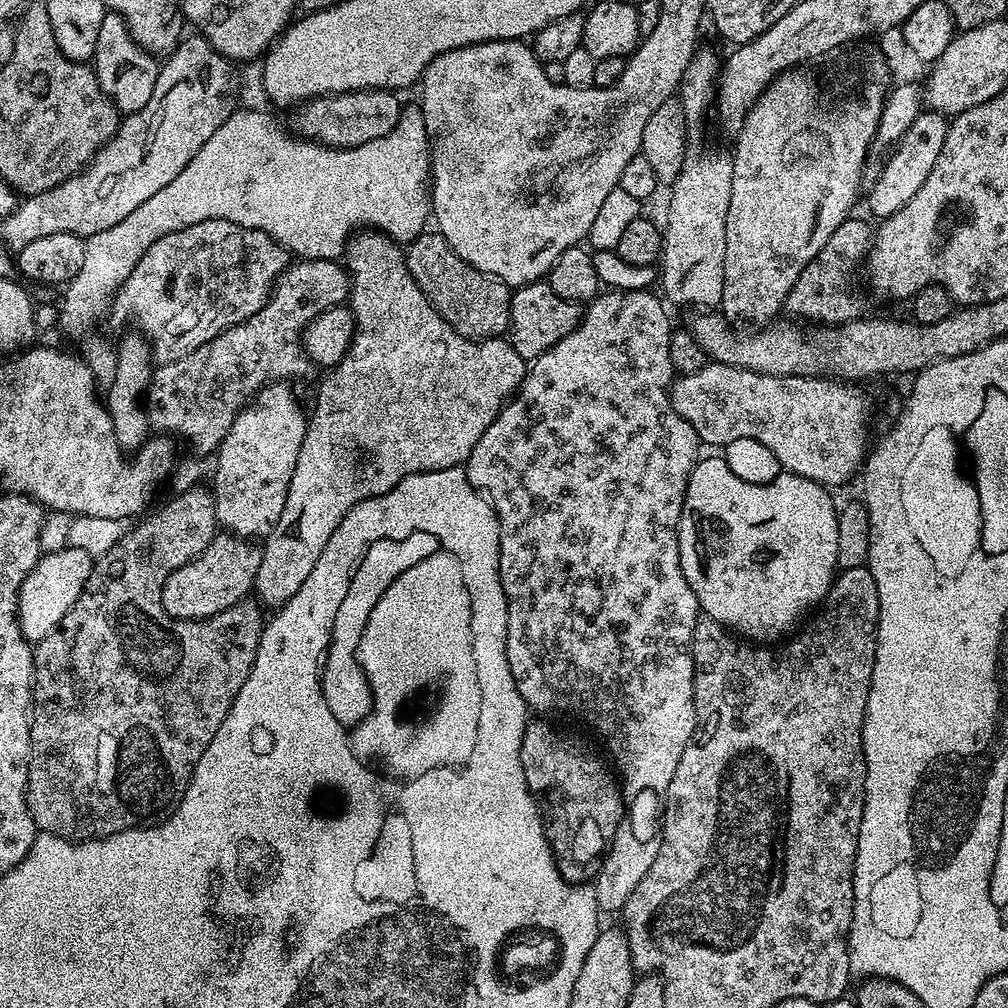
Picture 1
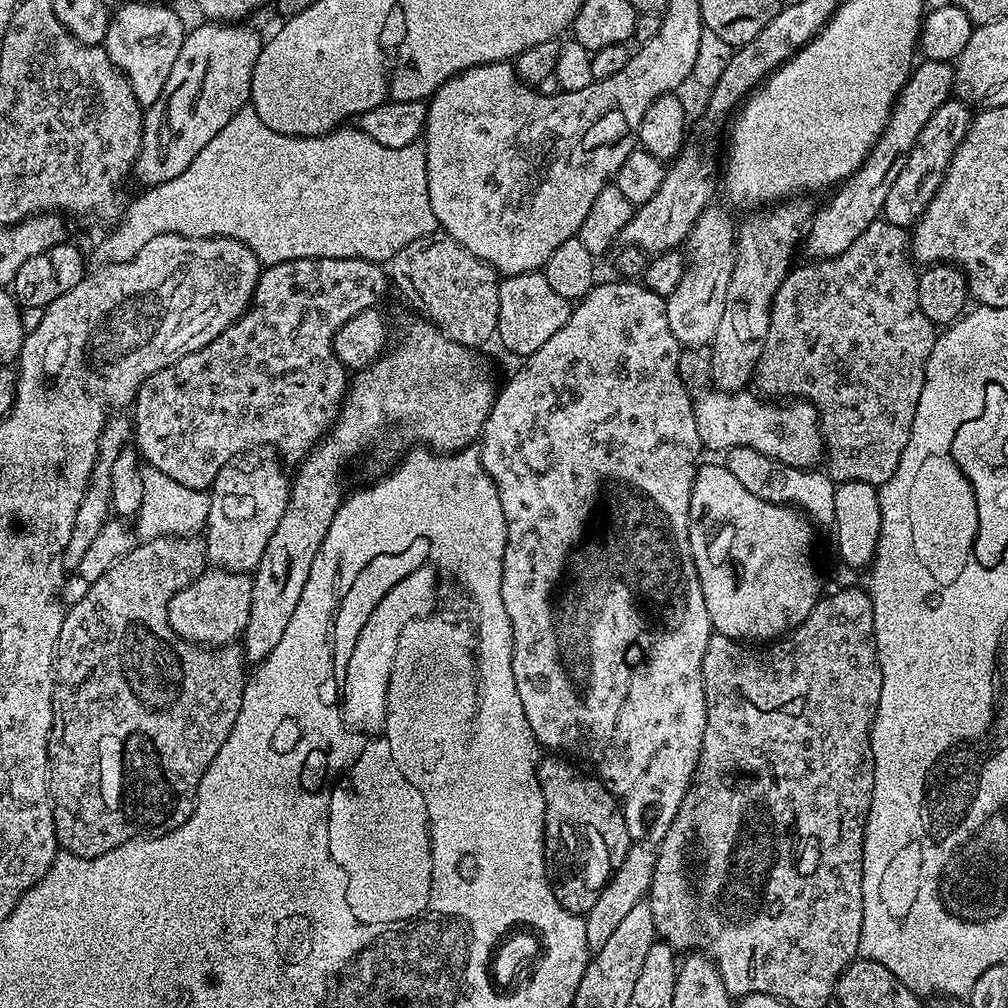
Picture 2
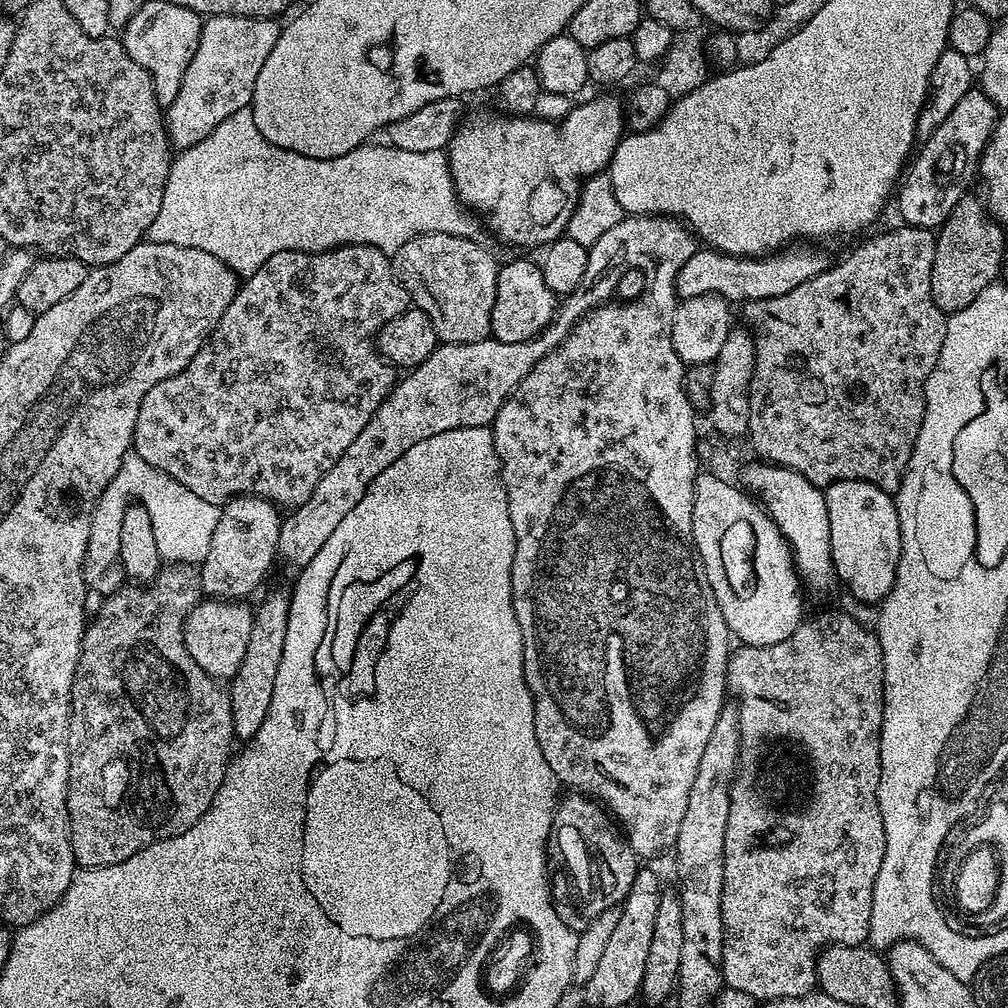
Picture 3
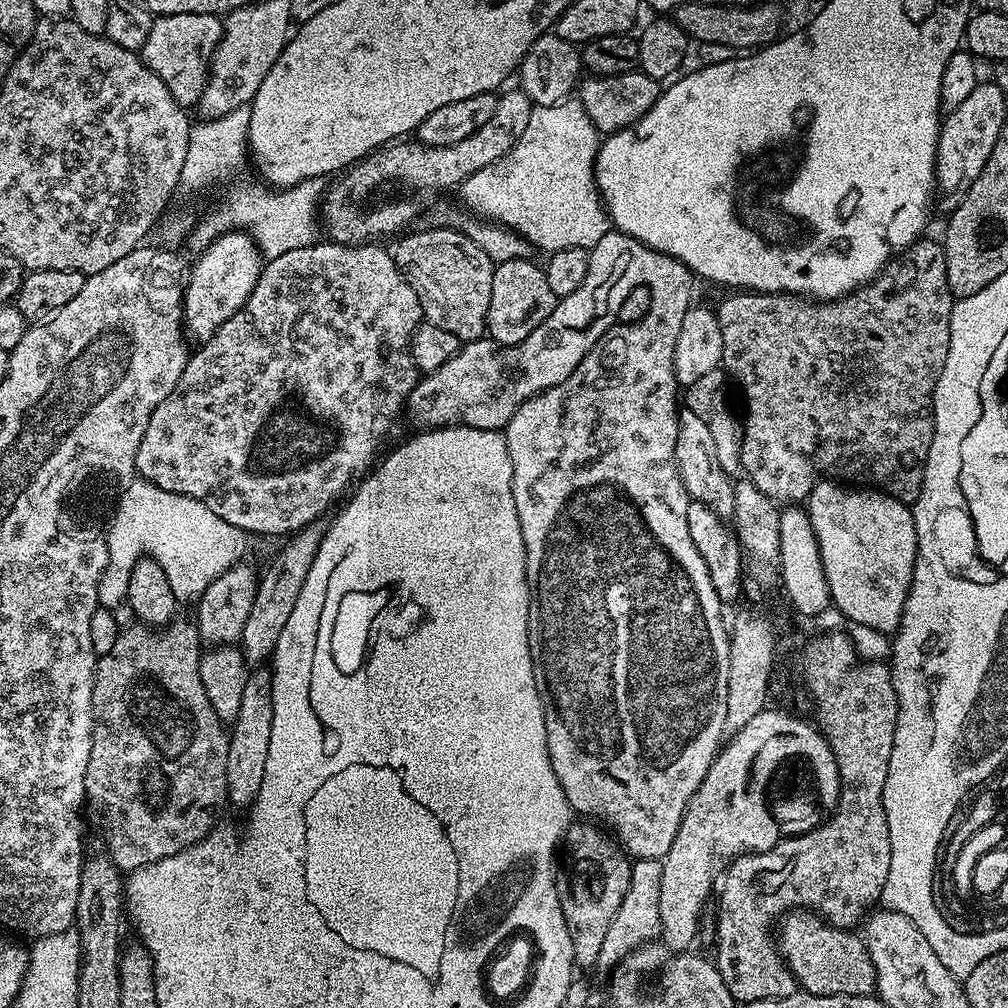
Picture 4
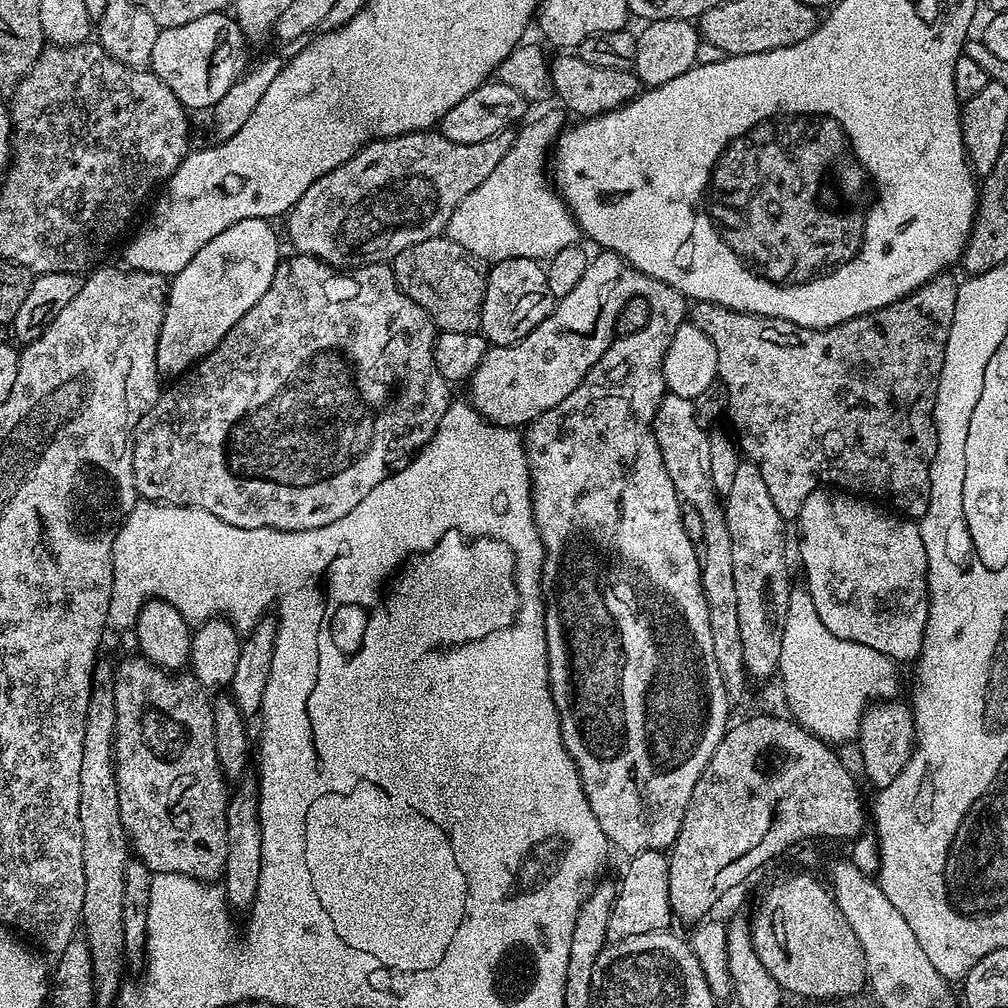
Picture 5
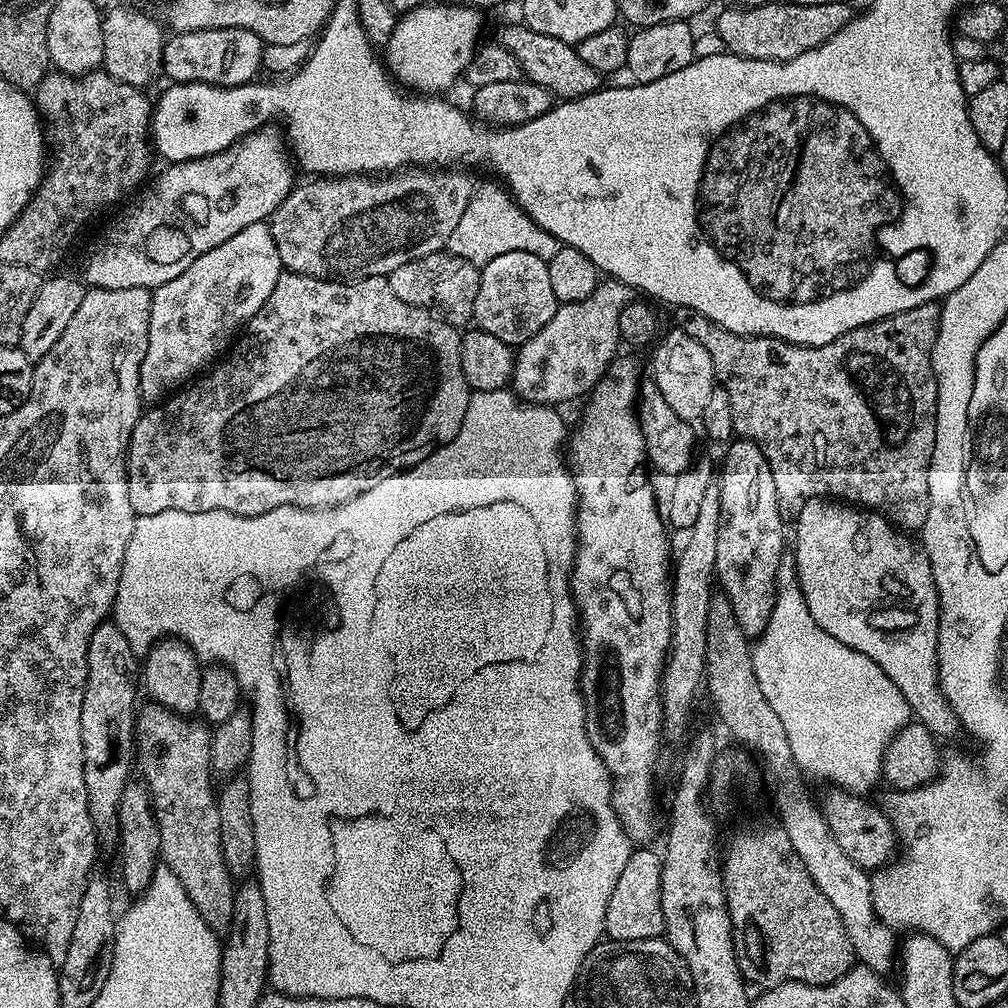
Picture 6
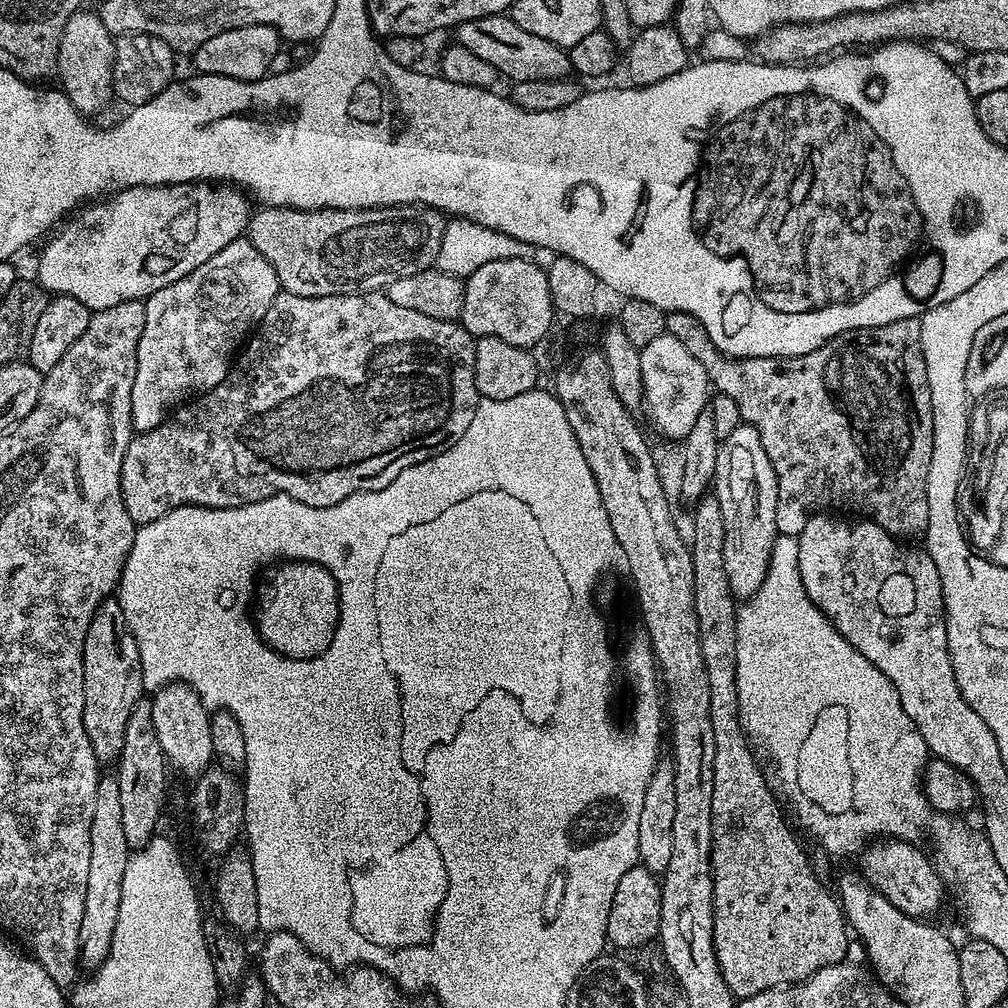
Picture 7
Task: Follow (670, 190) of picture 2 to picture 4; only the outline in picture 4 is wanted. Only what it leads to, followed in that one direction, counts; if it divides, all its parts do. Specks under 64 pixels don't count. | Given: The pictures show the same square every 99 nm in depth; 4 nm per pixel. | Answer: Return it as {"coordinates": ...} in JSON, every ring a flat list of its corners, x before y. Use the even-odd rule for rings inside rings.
{"coordinates":[[609,230,590,249,588,257,590,267,586,269,586,278,582,286,578,286,574,294,559,297,550,315,521,344,497,344,491,338,469,340,454,358,450,358,450,362,438,366,438,370,421,375,416,381,414,390,408,395,406,405,407,415,412,415,413,422,420,424,416,426,427,430,465,424,478,430,494,430,495,432,507,428,510,418,514,418,522,402,534,398,539,392,545,392,558,386,558,382,566,382,566,378,574,374,578,362,582,362,582,358,586,358,588,351,607,334,613,324,617,323,618,306,622,306,626,294,630,294,634,286,644,284,656,294,661,291,660,284,668,284,671,280,680,284,684,292,690,291,694,283,692,271,685,264,630,238,624,232],[309,526,292,533,283,541,284,549,269,562,268,569,259,573,254,606,250,606,250,618,246,618,246,626,238,641,249,665,263,665,276,651,276,643,278,638,282,638,282,630,286,630,294,602,298,602,302,582,306,582,306,574,310,574,310,566,318,554,321,533,316,530]]}

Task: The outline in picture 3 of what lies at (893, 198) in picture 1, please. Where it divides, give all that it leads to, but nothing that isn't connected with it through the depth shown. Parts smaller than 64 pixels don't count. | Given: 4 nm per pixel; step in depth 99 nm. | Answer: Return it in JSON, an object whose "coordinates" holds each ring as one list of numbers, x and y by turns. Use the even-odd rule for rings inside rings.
{"coordinates":[[974,86,966,94,966,98,962,98,962,102,958,102,954,110,950,110,950,118,939,124,919,145,898,188,900,216,904,219,901,221,907,227,936,230,948,221,954,206,969,191,968,172,977,171,980,155,992,137,997,119,996,103,980,91,979,87]]}

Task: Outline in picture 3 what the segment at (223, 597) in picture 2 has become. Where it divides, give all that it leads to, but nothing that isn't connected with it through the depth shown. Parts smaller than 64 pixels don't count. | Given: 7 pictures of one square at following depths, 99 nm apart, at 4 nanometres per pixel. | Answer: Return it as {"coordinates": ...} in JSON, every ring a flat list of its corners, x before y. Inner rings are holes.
{"coordinates":[[215,598,201,599,199,604,190,610,190,614,184,620,184,645,215,680,230,682,238,674,242,666,242,658,246,658,246,646,250,646,250,630,252,629,251,607,247,608,244,602,221,602]]}

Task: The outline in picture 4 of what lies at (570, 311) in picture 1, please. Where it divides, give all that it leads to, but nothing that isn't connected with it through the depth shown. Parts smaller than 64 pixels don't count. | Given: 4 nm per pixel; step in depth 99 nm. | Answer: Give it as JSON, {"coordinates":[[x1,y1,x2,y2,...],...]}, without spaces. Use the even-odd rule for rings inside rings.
{"coordinates":[[507,260,495,265,487,335,497,344,521,344,550,315,557,299,539,263,536,265,532,260]]}

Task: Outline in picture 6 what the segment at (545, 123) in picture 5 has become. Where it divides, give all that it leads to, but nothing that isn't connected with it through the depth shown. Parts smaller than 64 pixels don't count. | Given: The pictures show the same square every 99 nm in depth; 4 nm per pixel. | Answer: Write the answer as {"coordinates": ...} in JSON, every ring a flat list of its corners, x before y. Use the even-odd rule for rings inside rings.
{"coordinates":[[503,187,500,188,484,188,481,192,479,189,473,195,462,218,458,218,458,226,454,226,454,234,450,234,447,251,458,258,466,258,477,266,490,262,490,258,498,258,498,254,510,254,514,250,538,254,538,258,546,261,554,258,562,246,560,241,538,227,511,195]]}

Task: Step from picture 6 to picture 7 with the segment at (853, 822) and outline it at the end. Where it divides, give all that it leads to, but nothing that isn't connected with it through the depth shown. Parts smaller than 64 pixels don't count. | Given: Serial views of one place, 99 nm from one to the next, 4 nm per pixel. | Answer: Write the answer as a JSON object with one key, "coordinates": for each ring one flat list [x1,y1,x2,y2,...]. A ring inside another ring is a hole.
{"coordinates":[[891,838,872,842,859,853,858,871,876,892,881,892,902,914,917,918,932,918,944,904,944,884,936,873,937,865,928,861,923,847,907,840],[936,867,936,868,935,868]]}

